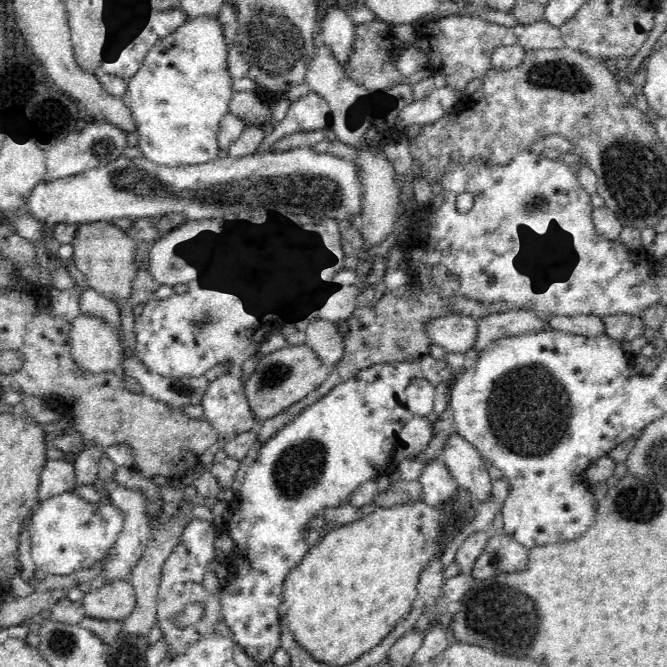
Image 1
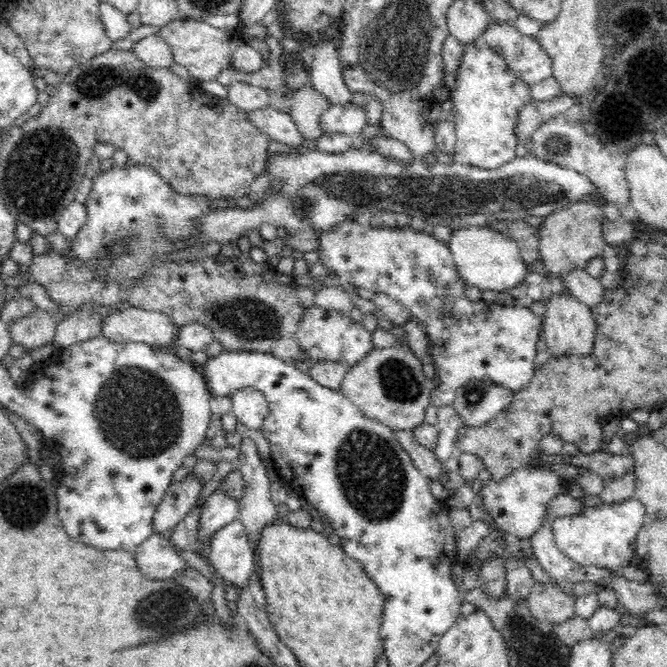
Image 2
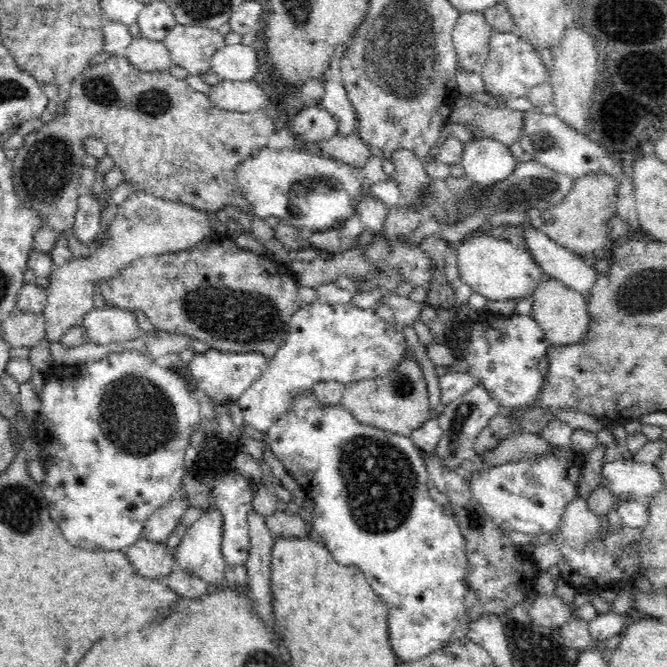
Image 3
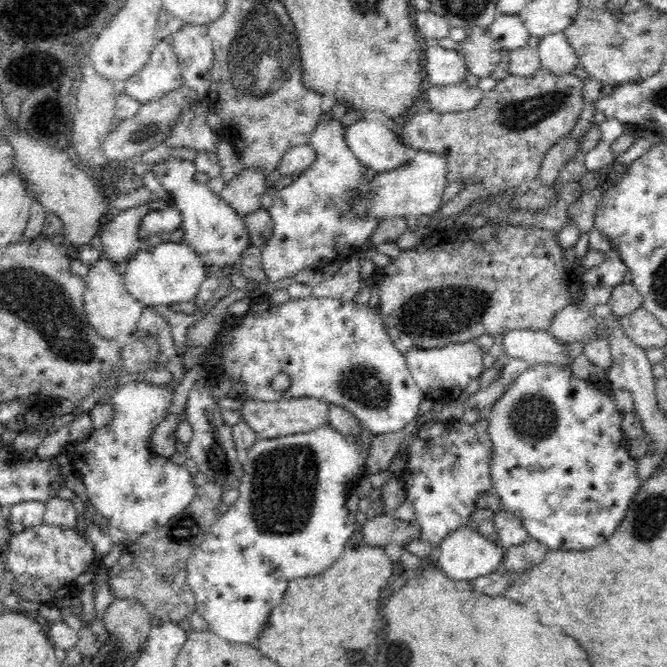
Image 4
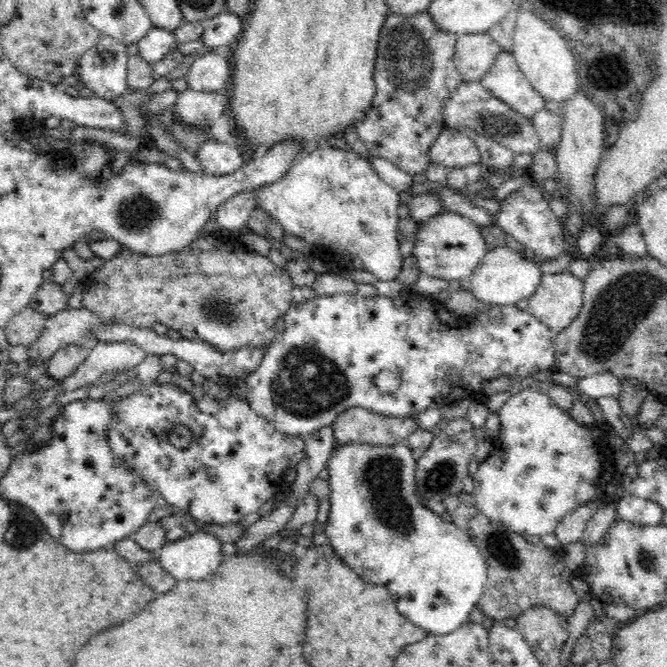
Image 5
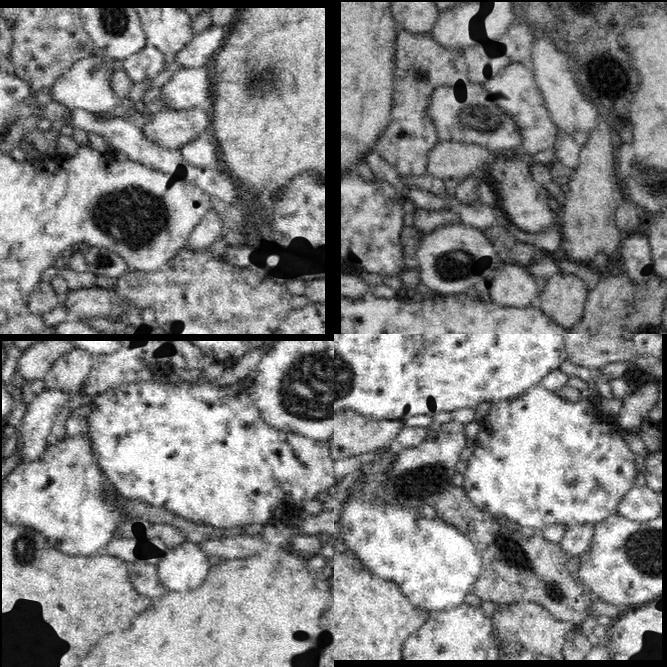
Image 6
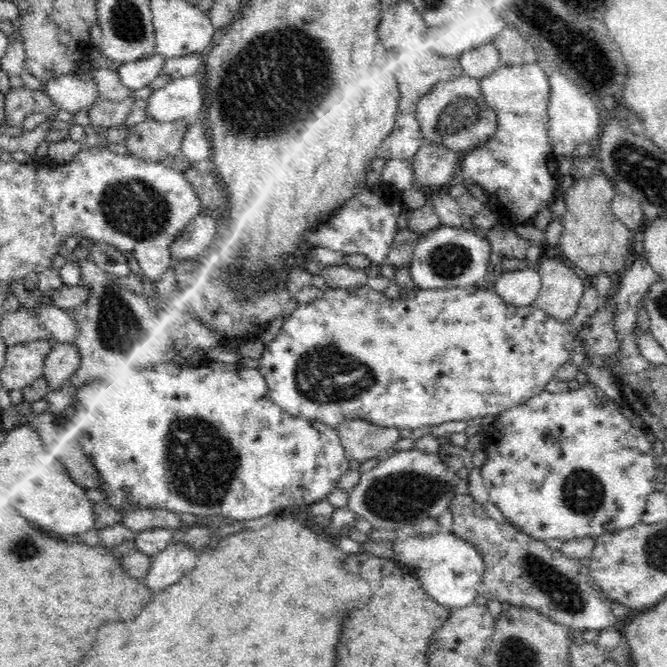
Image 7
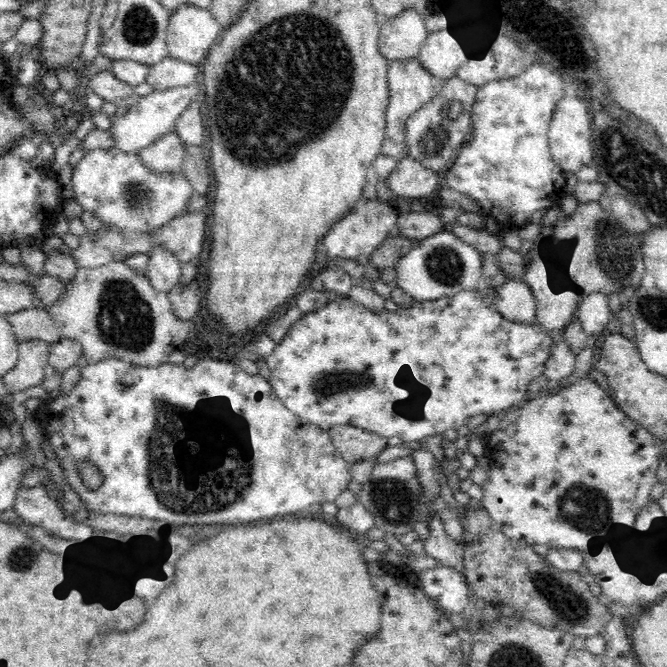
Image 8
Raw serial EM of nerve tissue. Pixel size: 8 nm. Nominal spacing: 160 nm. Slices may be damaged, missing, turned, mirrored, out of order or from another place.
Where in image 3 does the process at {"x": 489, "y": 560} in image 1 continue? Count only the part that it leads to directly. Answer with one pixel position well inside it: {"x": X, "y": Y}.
{"x": 156, "y": 561}

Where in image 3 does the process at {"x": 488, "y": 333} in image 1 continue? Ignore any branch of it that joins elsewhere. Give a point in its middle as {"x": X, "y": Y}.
{"x": 111, "y": 325}

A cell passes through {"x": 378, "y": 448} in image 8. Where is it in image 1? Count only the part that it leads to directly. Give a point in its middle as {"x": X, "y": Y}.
{"x": 287, "y": 375}

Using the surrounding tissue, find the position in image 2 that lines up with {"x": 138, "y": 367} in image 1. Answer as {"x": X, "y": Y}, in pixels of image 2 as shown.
{"x": 528, "y": 367}

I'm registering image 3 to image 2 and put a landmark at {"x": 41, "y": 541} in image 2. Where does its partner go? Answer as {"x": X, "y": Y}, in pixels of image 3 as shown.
{"x": 41, "y": 541}

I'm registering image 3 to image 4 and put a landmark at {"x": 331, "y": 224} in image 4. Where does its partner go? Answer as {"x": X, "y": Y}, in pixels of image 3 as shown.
{"x": 335, "y": 224}

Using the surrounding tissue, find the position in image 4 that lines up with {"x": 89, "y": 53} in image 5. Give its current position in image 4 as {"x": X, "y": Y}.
{"x": 577, "y": 53}

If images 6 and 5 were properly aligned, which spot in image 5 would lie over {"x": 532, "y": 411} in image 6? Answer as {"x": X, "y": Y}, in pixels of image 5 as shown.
{"x": 537, "y": 418}

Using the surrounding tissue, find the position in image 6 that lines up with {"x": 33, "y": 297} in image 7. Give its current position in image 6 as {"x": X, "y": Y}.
{"x": 29, "y": 299}

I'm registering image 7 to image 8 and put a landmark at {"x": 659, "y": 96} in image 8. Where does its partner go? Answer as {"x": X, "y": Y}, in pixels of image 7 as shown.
{"x": 664, "y": 91}

